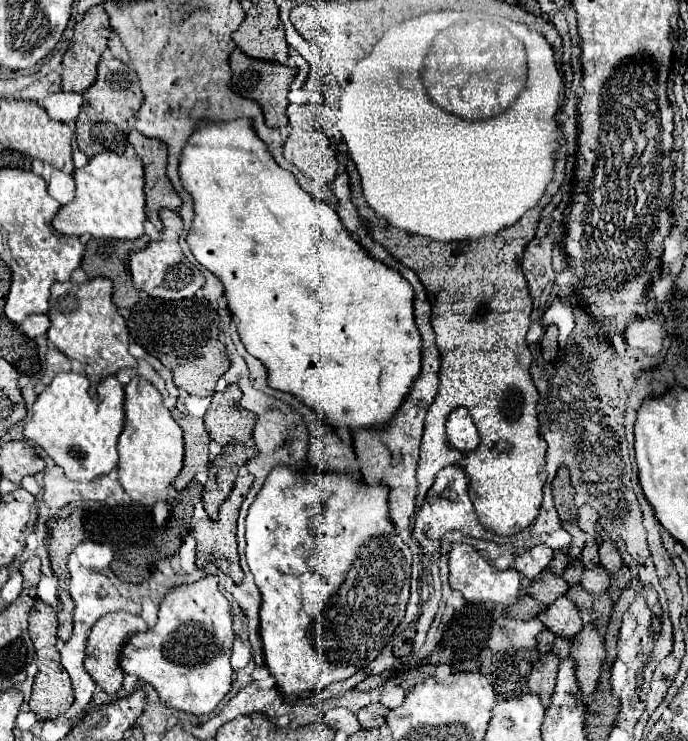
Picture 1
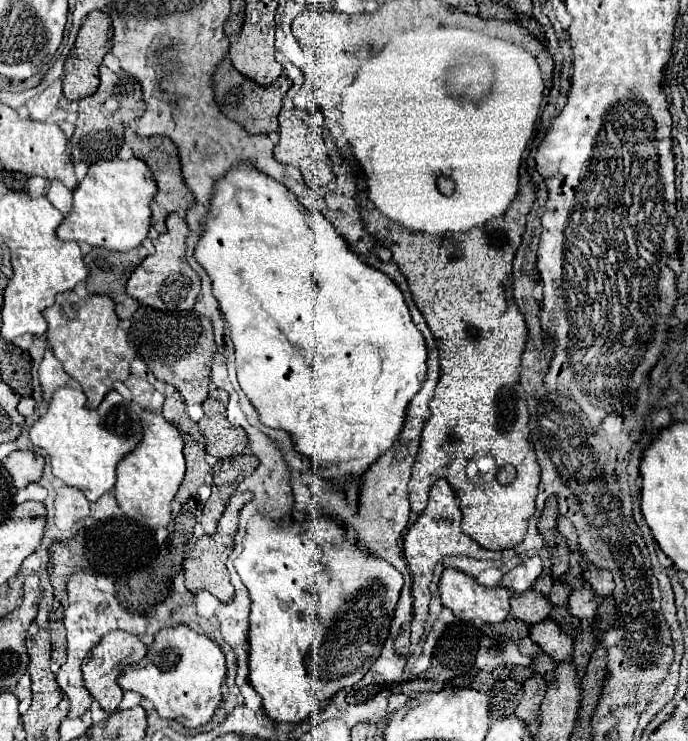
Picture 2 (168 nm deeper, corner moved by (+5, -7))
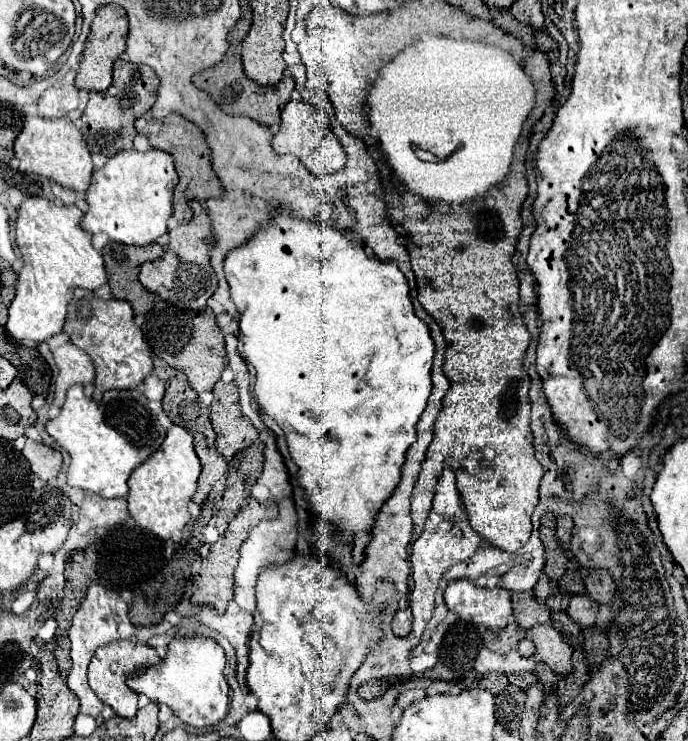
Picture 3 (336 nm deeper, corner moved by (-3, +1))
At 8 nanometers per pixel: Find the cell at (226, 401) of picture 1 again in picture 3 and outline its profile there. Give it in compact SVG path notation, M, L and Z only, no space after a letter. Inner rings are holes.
M218 381L214 385L214 401L210 405L210 421L216 431L216 447L232 459L238 451L250 447L258 439L258 429L242 415L240 387Z

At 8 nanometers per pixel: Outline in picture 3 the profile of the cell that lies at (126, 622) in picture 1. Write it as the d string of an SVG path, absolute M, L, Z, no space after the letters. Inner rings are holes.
M114 641L106 647L100 647L94 653L92 663L88 667L88 683L90 683L94 693L98 693L98 699L104 705L110 705L118 717L130 719L138 711L138 695L126 685L126 677L134 671L152 667L160 661L162 661L162 657L158 655L158 651L140 643L140 641Z

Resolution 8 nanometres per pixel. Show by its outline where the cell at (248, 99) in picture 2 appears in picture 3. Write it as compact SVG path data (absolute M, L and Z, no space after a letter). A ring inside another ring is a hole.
M238 53L226 55L214 67L196 73L192 77L192 83L198 89L204 89L220 105L220 109L224 113L228 113L228 115L244 115L244 117L250 117L256 123L264 123L268 127L280 123L280 113L282 113L284 105L290 101L290 93L294 89L294 79L290 75L286 75L278 85L272 85L272 87L256 85L252 79L248 79L244 75L244 71L242 71L242 57Z

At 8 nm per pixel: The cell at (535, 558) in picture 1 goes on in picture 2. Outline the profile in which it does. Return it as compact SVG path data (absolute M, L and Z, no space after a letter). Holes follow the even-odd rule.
M534 555L528 561L520 563L518 567L510 569L502 577L500 585L508 587L508 589L512 589L516 593L522 593L522 591L526 591L526 589L530 589L534 585L534 581L540 577L540 573L542 573L542 561L540 561L538 555Z

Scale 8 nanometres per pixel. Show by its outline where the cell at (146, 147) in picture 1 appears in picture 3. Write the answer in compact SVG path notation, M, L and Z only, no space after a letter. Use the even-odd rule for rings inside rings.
M168 115L160 123L154 119L140 117L136 121L136 129L138 129L138 133L144 133L150 139L152 147L162 149L174 157L174 165L176 165L176 171L180 177L180 181L174 189L174 219L176 221L184 223L184 221L192 219L188 201L192 201L192 199L198 199L198 201L204 199L206 201L210 197L224 195L224 187L220 185L220 179L216 179L216 173L212 171L212 161L210 161L212 153L208 149L208 143L204 141L204 135L200 133L200 129L192 121L188 121L180 115Z

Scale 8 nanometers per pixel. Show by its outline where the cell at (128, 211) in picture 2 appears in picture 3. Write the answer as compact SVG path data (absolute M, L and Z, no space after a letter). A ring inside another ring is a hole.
M136 149L120 151L114 157L110 157L104 167L94 171L92 183L86 191L86 203L90 211L82 219L82 227L88 233L106 233L112 241L126 243L126 245L154 243L160 235L168 231L168 219L172 215L172 195L174 195L176 181L178 181L178 175L174 171L174 161L168 153L158 149L150 149L146 153L140 153Z

